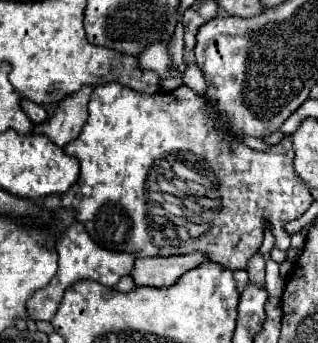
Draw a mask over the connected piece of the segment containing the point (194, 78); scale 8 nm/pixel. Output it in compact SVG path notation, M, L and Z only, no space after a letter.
M188 62L188 64L186 64L184 84L186 84L186 86L192 86L192 90L196 90L200 96L206 94L206 80L204 80L200 68L198 68L194 62Z

